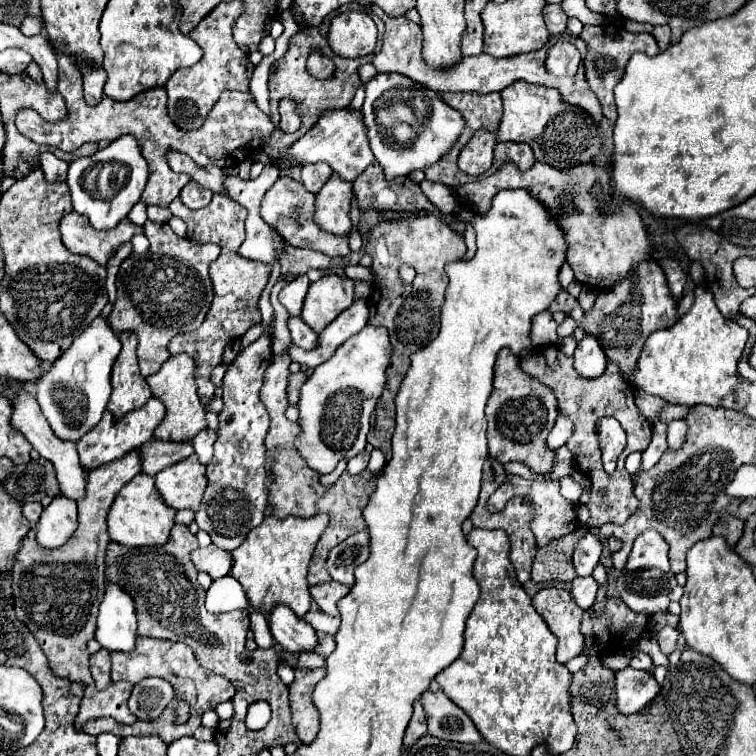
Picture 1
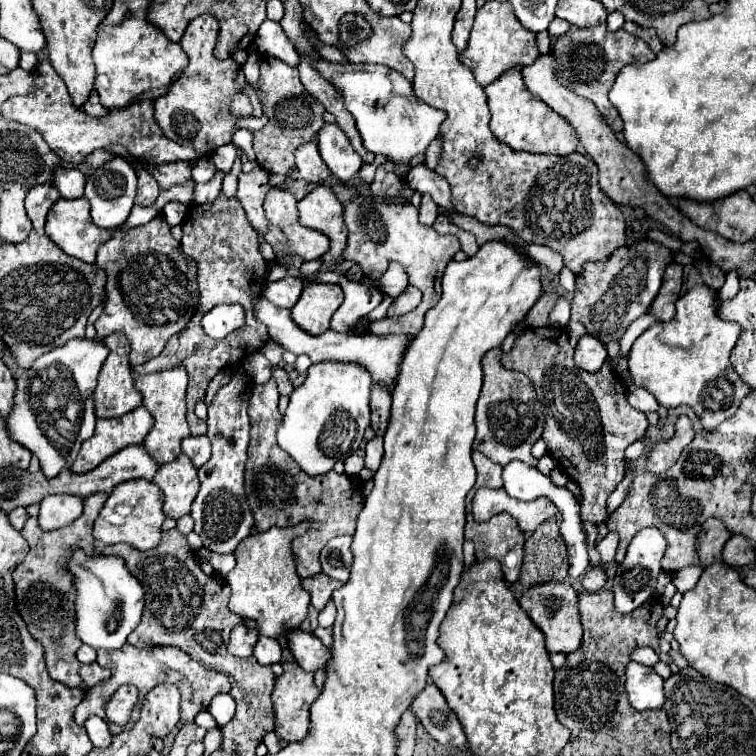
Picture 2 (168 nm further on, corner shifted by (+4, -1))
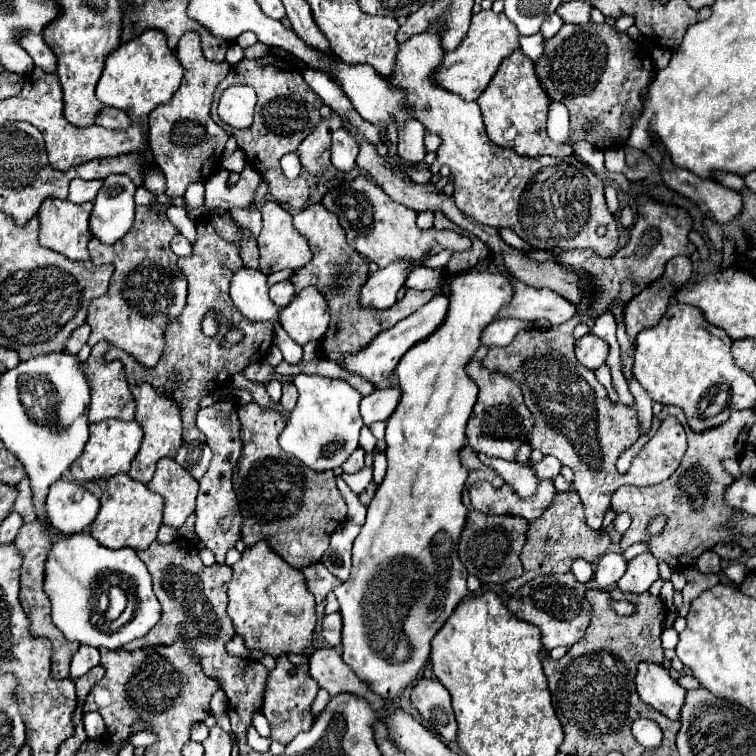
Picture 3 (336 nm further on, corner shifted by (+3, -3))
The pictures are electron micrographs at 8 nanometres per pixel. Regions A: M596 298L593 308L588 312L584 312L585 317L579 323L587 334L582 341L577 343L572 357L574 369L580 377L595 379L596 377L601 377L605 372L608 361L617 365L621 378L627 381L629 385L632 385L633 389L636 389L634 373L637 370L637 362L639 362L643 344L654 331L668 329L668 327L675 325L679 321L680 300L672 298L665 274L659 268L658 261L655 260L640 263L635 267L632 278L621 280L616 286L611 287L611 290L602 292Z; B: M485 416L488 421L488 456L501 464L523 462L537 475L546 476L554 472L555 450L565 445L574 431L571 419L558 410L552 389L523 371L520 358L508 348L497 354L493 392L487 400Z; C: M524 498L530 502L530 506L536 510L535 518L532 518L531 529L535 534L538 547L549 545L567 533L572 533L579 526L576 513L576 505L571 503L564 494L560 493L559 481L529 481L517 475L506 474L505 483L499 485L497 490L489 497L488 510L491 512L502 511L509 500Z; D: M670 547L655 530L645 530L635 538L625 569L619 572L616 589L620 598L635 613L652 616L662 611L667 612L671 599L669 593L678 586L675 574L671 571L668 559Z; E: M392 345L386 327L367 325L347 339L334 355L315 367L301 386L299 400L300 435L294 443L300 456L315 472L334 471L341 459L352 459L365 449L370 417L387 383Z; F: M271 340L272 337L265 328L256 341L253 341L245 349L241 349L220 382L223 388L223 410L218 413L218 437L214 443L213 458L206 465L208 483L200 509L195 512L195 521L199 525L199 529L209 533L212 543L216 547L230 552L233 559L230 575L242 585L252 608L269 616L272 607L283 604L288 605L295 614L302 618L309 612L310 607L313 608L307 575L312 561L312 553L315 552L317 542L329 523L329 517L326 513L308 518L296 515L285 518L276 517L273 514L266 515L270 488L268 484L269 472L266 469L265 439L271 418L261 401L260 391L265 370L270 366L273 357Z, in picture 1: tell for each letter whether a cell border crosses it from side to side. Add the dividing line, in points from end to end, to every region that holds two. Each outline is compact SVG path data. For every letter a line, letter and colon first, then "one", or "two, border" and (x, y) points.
A: two, border (587, 334), (593, 335), (598, 339), (607, 360)
B: two, border (558, 410), (553, 425), (546, 436), (546, 444), (554, 450)
C: one
D: one
E: one
F: two, border (265, 514), (262, 521), (230, 552)

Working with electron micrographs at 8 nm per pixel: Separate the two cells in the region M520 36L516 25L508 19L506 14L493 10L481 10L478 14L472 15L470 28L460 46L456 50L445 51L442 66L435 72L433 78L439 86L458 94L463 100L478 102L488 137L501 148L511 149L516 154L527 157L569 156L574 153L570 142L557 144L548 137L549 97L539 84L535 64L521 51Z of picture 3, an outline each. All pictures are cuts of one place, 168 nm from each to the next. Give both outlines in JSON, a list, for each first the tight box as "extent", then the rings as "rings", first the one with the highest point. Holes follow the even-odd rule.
[{"extent":[433,10,521,101],"rings":[[[481,10],[478,14],[472,15],[470,28],[460,46],[456,50],[445,51],[442,66],[433,78],[439,86],[458,94],[463,100],[475,101],[485,91],[504,59],[516,51],[521,51],[520,36],[516,25],[506,14]]]},{"extent":[475,51,574,157],"rings":[[[516,51],[504,59],[485,91],[475,101],[482,111],[488,137],[501,148],[511,149],[516,154],[527,157],[565,157],[574,153],[570,142],[557,144],[548,137],[549,97],[539,84],[535,64],[522,51]]]}]

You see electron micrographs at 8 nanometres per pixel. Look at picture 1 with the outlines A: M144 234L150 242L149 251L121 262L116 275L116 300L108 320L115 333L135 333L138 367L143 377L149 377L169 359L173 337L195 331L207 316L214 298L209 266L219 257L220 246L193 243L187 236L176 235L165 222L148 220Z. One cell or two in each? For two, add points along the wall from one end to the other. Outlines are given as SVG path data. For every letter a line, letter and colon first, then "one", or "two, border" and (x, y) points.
A: one

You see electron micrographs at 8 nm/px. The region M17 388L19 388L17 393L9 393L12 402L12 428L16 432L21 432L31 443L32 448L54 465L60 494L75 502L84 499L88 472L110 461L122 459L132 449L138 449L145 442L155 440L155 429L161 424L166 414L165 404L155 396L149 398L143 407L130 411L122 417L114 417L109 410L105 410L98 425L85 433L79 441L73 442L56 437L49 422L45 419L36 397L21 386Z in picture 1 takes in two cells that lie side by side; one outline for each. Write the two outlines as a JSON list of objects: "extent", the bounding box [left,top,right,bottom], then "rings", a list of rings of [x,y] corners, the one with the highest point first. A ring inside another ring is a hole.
[{"extent":[9,386,86,502],"rings":[[[19,386],[17,393],[9,393],[12,402],[11,426],[16,432],[21,432],[25,439],[31,443],[41,457],[50,461],[56,470],[56,479],[59,483],[60,494],[79,502],[86,494],[86,471],[83,470],[79,460],[76,442],[61,439],[55,436],[49,422],[43,415],[43,410],[36,401],[36,397],[27,392],[25,388]]]},{"extent":[76,396,165,473],"rings":[[[155,396],[149,398],[143,407],[130,411],[130,413],[126,413],[122,417],[114,417],[109,410],[105,410],[98,425],[95,425],[94,429],[91,429],[79,441],[76,441],[83,470],[86,473],[91,472],[93,469],[110,461],[122,459],[132,449],[138,449],[145,442],[155,440],[155,429],[163,421],[165,414],[165,404]]]}]

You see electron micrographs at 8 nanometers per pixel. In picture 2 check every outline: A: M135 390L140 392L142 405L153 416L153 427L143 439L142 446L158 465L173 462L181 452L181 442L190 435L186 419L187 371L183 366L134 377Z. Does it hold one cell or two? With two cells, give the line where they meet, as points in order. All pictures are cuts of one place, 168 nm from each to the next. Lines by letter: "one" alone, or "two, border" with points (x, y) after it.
A: one

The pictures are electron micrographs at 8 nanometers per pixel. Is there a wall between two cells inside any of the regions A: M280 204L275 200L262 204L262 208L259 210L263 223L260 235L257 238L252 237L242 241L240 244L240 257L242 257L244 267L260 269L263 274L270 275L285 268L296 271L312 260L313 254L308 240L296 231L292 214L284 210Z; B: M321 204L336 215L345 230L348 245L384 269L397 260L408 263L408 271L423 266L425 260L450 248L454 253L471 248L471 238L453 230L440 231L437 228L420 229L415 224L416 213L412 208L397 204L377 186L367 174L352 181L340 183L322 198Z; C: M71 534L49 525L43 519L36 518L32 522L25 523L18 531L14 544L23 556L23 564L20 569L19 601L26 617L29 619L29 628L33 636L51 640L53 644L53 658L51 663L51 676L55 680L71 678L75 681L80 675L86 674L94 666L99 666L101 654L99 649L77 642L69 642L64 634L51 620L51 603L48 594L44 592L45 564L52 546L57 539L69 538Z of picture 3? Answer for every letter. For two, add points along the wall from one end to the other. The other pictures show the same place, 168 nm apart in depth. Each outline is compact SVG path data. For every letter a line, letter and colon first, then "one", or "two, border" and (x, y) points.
A: two, border (256, 238), (258, 253), (259, 268)
B: one
C: two, border (80, 645), (71, 658), (68, 667), (69, 677)

